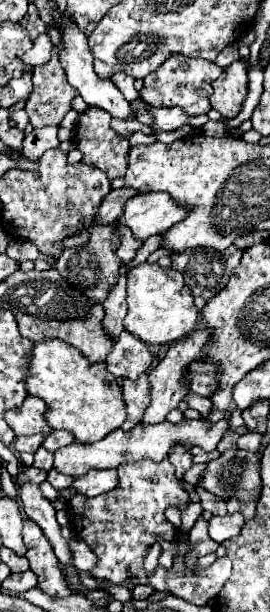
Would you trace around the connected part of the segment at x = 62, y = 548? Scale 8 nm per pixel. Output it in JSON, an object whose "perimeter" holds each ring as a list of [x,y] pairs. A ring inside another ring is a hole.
{"perimeter":[[[22,483],[20,485],[20,501],[22,501],[22,509],[26,513],[28,519],[32,519],[48,537],[56,557],[60,563],[68,563],[70,571],[74,571],[74,567],[70,565],[72,561],[72,553],[68,549],[68,541],[62,535],[62,529],[56,521],[56,511],[52,507],[52,503],[42,495],[40,485],[38,483]]]}

